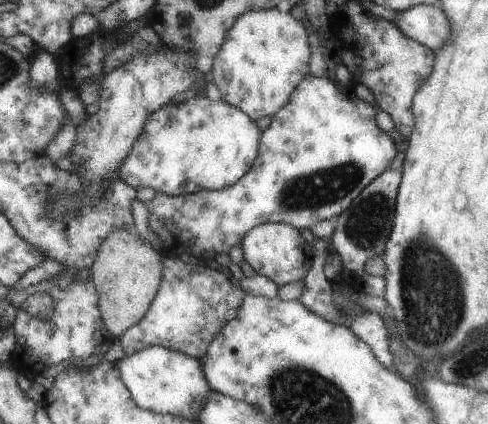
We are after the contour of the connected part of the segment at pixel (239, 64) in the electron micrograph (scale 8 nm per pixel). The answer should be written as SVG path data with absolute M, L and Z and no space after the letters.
M277 7L248 10L236 19L226 33L220 50L213 57L208 78L220 90L222 101L239 108L252 120L258 120L264 116L273 116L289 101L292 91L309 74L311 54L309 32L302 20L294 19L290 12L281 12Z

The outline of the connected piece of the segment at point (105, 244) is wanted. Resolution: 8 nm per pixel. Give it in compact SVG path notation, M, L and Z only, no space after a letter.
M130 229L113 230L100 243L90 266L89 278L97 292L102 320L116 339L135 325L152 304L161 281L163 257L164 252L157 251L146 239Z

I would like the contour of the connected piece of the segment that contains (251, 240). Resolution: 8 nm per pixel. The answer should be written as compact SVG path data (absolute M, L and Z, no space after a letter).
M265 222L250 229L242 239L241 248L245 267L273 280L278 287L303 280L308 272L312 256L311 246L304 240L300 231L286 223Z

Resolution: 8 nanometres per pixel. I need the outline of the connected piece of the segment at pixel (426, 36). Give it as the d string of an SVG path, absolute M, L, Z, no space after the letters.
M416 5L398 12L395 20L402 34L433 51L449 41L451 30L444 11L436 5Z

